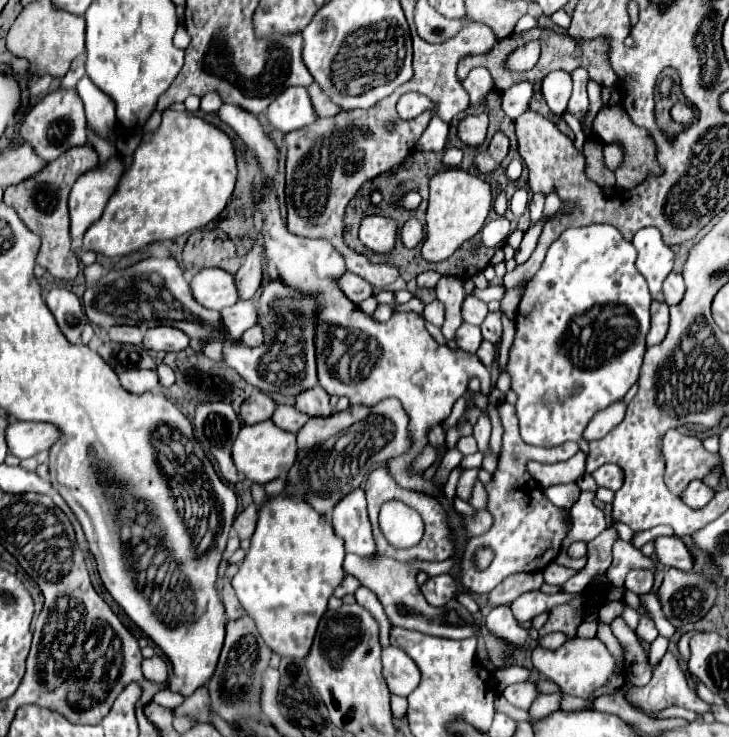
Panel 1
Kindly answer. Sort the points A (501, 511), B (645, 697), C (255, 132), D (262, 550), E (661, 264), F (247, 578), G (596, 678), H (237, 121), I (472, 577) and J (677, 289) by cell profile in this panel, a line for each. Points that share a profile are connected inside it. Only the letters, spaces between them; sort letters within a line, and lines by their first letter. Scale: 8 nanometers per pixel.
A I
B
C H
D F
E
G
J

